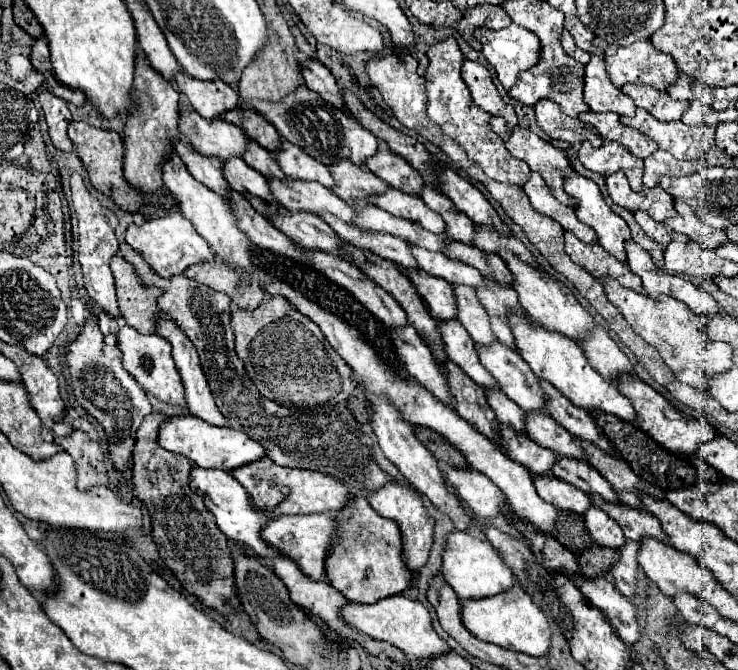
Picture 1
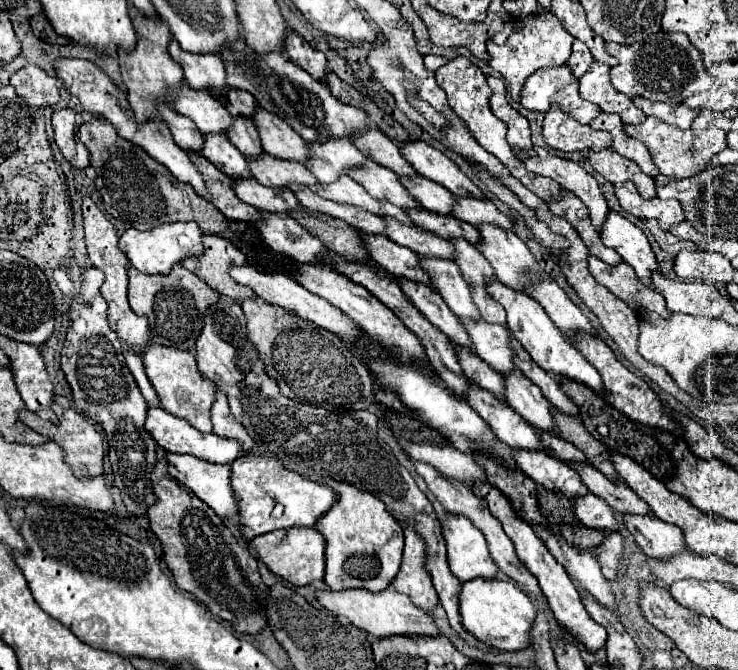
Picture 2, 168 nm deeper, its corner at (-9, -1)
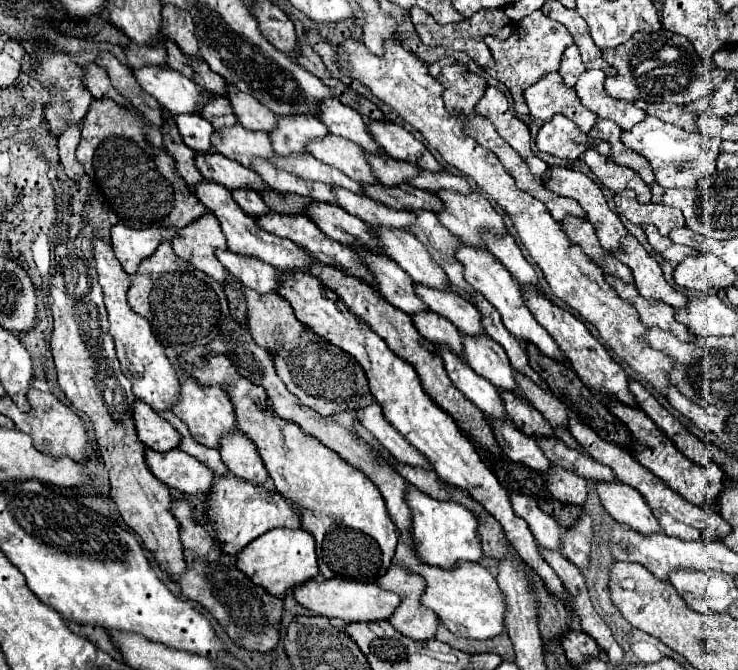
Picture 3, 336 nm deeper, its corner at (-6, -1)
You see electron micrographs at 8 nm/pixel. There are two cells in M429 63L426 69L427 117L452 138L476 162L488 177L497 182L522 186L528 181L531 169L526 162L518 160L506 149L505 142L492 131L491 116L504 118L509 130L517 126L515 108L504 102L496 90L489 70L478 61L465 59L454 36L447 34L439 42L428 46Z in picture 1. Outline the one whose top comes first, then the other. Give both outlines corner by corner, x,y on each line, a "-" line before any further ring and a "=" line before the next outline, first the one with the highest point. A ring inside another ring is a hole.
447,34
443,36
442,40
439,42
434,42
428,46
426,53
424,54
428,57
429,63
426,69
426,93
427,93
427,117
442,129
442,132
446,137
452,138
456,143
460,145
468,155
468,158
473,162
476,162
480,168
484,171
488,177
493,178
497,182
515,184
516,186
522,186
528,181
531,169
528,167
526,162
518,160
510,154
510,151
506,149
505,142
492,131
490,126
491,114
482,110
474,104
474,101
470,94
470,89
468,88
466,82
462,79
461,69
462,63
465,59
463,53
460,51
456,39
454,36
=
464,59
461,75
470,89
471,97
478,107
491,114
504,118
509,130
517,126
517,115
515,108
504,102
502,96
496,90
489,70
478,61

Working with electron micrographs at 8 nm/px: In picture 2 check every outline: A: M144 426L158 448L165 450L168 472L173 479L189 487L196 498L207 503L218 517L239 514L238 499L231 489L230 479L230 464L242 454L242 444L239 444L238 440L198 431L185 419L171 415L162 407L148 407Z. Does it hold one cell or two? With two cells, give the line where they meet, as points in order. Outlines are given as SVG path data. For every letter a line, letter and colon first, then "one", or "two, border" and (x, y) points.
A: two, border (166, 452), (188, 453), (212, 463), (218, 462), (229, 465)

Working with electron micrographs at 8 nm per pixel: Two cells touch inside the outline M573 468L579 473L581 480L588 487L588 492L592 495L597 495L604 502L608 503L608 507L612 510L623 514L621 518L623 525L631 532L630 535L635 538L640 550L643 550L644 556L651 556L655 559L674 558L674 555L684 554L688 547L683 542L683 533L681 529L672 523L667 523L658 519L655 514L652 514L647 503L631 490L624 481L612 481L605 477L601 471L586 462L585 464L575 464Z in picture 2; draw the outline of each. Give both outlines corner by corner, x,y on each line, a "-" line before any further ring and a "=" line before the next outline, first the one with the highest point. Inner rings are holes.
586,462
585,464
575,464
573,468
579,473
581,480
588,487
588,492
597,495
608,507
621,514
650,515
651,509
647,503
631,490
624,481
612,481
605,477
601,471
=
623,514
623,525
631,532
644,556
655,559
674,558
684,554
688,547
683,542
681,529
672,523
658,519
655,514

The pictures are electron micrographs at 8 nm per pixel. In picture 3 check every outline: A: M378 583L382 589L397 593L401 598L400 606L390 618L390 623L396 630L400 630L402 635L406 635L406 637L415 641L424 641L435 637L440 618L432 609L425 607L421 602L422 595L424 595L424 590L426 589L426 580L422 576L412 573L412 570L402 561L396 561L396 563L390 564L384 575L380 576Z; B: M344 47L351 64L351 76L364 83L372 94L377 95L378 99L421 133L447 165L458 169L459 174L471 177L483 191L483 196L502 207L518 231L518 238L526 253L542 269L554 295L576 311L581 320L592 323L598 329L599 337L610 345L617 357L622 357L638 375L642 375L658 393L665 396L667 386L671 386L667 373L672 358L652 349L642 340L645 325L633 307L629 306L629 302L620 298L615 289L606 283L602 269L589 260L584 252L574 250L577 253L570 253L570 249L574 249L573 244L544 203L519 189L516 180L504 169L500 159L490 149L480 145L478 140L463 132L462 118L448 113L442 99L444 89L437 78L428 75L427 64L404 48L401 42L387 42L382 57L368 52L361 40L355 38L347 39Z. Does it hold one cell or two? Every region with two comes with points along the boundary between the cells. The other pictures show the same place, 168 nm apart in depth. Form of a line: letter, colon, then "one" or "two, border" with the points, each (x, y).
A: one
B: one

